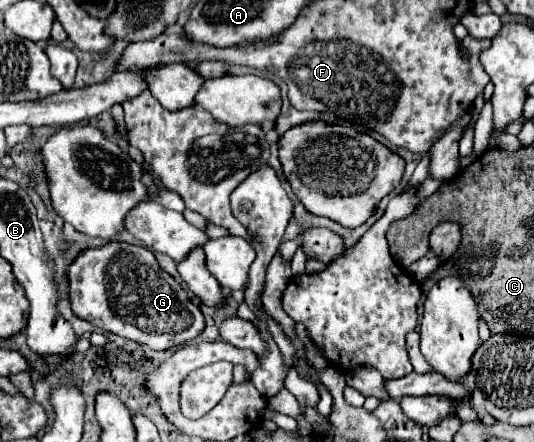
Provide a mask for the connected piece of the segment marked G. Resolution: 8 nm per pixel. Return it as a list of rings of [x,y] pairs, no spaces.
[[[109,241],[101,247],[79,253],[69,267],[69,301],[77,317],[93,323],[101,331],[143,343],[151,349],[173,349],[185,341],[195,339],[205,327],[199,305],[195,305],[183,287],[157,265],[153,253],[141,245]]]

